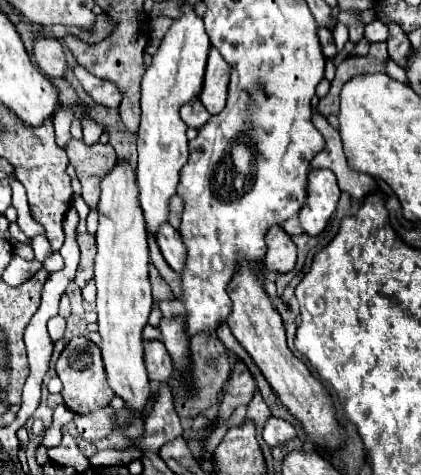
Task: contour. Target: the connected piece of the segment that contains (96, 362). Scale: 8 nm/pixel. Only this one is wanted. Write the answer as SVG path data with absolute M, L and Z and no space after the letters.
M74 336L66 344L64 352L60 354L60 358L56 362L56 374L58 374L58 378L64 384L64 388L62 388L64 404L72 412L80 412L82 414L82 412L94 410L96 406L108 406L115 396L106 381L106 370L104 370L104 362L102 362L102 352L86 336Z

